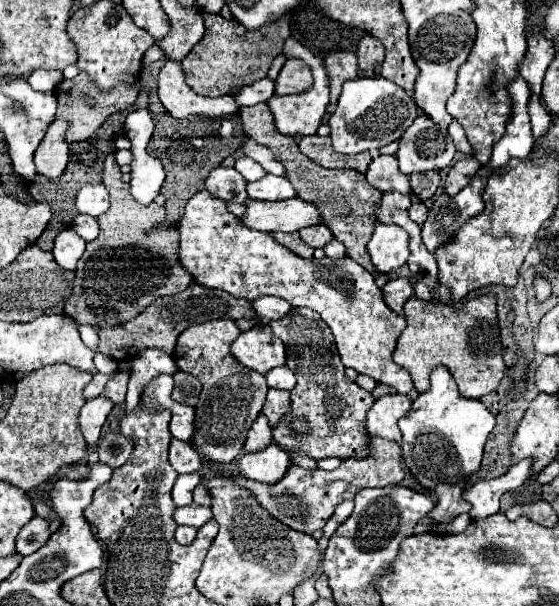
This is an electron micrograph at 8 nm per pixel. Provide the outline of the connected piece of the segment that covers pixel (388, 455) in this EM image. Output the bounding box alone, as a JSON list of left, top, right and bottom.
[235,439,403,533]

